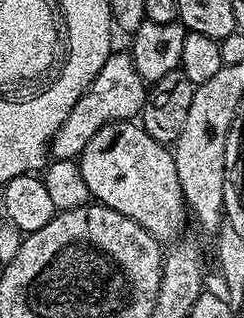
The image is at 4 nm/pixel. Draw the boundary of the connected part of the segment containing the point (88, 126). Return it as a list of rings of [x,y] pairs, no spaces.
[[[118,51],[111,52],[110,57],[100,67],[96,79],[80,95],[76,107],[68,111],[68,119],[60,123],[60,131],[50,140],[49,156],[55,161],[73,161],[84,151],[88,139],[100,131],[110,121],[134,121],[141,114],[146,105],[146,94],[148,92],[148,83],[136,71],[136,63],[130,57],[129,52]]]

